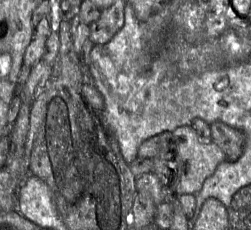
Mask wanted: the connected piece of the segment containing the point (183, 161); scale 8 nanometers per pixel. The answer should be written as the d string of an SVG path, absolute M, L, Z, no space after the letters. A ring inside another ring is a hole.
M192 125L178 127L172 134L176 160L175 195L196 195L226 156L214 142L203 143Z

